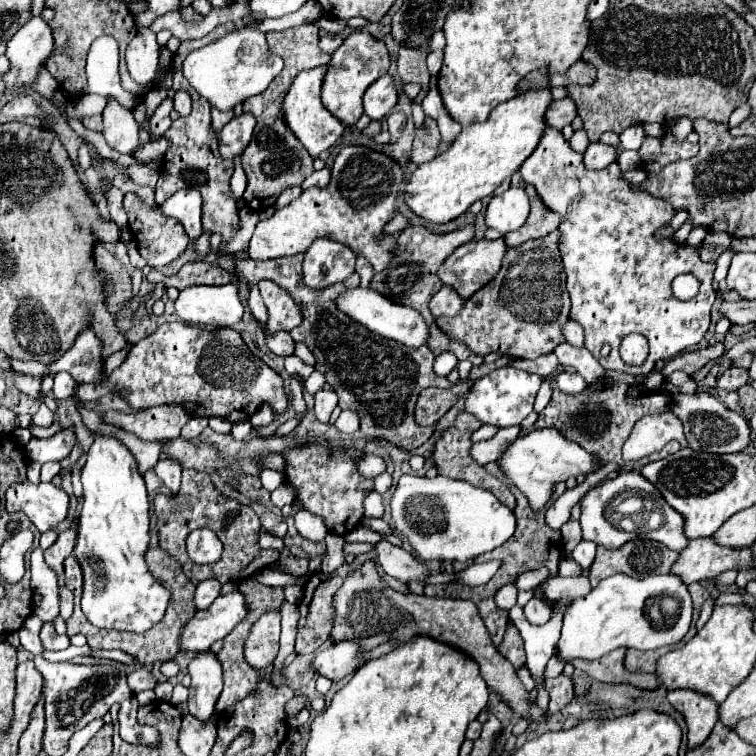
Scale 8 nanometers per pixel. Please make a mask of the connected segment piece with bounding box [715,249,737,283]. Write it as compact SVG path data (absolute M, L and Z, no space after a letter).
M729 249L729 251L725 251L725 253L717 259L717 267L715 267L715 283L725 281L725 277L727 277L727 269L729 269L729 263L731 263L731 259L733 259L735 253L737 253L737 251Z

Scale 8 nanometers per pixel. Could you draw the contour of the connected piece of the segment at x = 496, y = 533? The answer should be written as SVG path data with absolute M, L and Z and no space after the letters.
M407 475L407 495L399 491L399 483L391 501L391 511L393 511L393 521L391 525L395 527L395 533L411 543L415 549L417 557L423 561L469 561L475 559L481 553L493 551L495 547L503 545L513 533L515 533L515 515L505 503L501 503L491 491L475 487L467 481L459 479L447 479L447 477L415 477Z

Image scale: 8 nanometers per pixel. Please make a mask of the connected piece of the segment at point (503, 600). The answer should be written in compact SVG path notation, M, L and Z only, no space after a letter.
M513 583L501 587L495 595L495 603L499 603L501 609L511 609L517 603L517 587Z

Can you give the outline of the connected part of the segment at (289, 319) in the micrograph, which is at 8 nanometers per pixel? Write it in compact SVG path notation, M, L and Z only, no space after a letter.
M259 281L259 293L269 315L267 323L263 325L267 335L275 335L277 331L291 331L293 327L301 325L301 311L299 307L295 307L295 301L285 289L275 285L273 281Z

